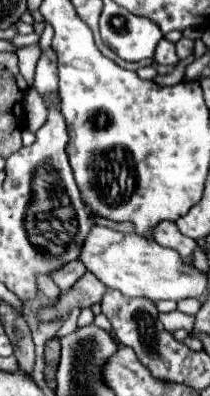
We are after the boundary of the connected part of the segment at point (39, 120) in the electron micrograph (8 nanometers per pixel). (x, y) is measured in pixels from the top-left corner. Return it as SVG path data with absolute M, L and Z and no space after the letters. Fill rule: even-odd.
M31 90L27 92L27 98L25 98L25 130L29 132L37 132L47 120L47 108L39 96L37 90Z

